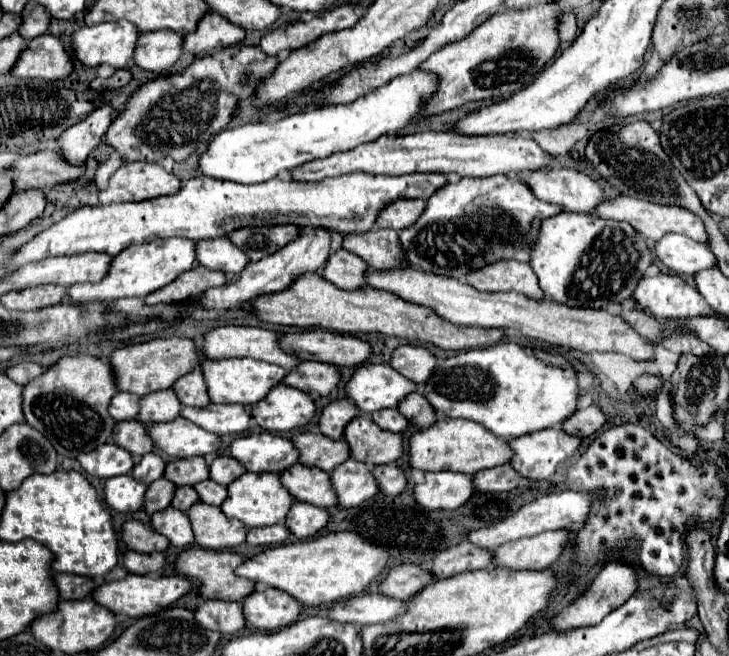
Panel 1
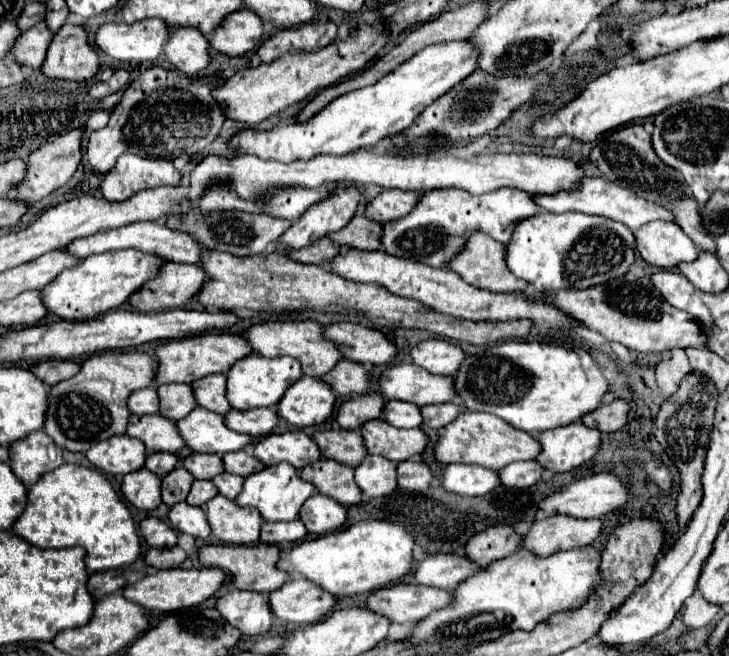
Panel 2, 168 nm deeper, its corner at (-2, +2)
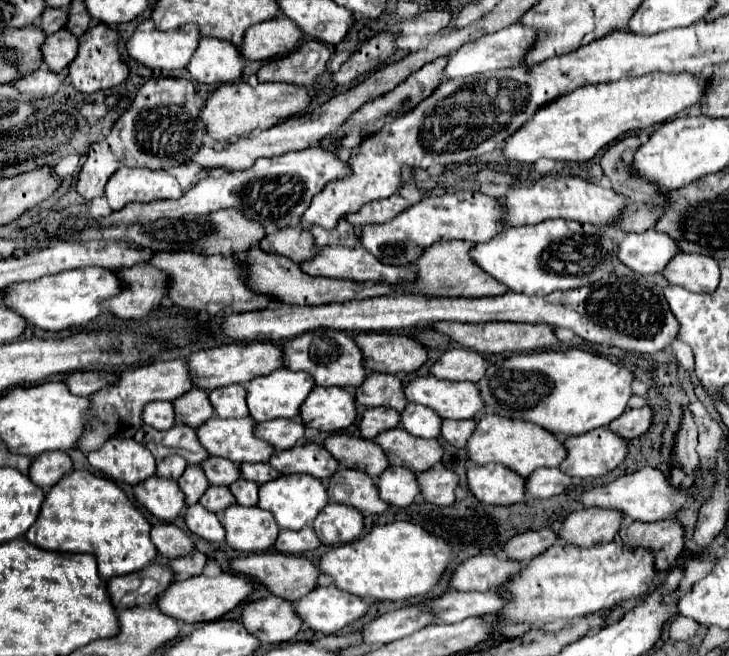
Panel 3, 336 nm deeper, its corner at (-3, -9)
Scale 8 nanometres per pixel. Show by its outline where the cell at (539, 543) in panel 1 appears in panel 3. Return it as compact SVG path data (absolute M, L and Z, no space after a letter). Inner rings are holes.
M584 507L574 511L558 529L560 539L580 547L594 547L614 541L624 515L606 507Z

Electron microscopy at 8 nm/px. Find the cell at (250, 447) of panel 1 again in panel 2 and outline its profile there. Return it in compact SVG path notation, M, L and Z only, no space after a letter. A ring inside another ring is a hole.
M299 430L285 434L269 434L261 438L255 444L253 454L263 462L265 468L275 466L279 462L287 462L297 470L321 458L321 452L313 444L313 440Z

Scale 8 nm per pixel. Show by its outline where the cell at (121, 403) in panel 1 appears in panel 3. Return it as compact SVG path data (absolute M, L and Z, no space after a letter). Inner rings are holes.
M152 401L148 403L148 407L144 407L144 423L166 431L170 427L176 425L176 415L174 415L174 405L170 401Z

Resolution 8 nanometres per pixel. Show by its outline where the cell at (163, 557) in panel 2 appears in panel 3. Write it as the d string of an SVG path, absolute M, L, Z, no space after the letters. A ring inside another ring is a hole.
M192 551L192 555L186 555L186 557L180 557L180 559L174 559L170 563L170 567L178 573L178 575L200 575L204 565L206 565L208 557L202 553L202 551Z

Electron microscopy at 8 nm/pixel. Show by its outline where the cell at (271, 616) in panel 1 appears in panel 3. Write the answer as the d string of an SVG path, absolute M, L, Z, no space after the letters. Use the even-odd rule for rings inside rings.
M334 585L316 587L304 599L296 603L296 611L304 621L304 627L318 633L338 633L364 617L376 601L362 599Z

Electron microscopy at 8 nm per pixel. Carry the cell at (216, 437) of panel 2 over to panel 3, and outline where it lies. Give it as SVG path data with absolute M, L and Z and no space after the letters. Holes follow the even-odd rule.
M212 417L198 429L200 443L208 449L210 455L232 459L234 463L260 463L268 461L274 453L274 447L254 435L256 421L246 419L222 419Z

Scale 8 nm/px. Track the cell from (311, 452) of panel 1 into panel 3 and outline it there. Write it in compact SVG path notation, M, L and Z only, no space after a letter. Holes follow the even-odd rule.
M336 433L324 441L324 447L340 461L342 467L360 469L372 477L380 477L390 465L382 447L374 441L350 435L350 433Z

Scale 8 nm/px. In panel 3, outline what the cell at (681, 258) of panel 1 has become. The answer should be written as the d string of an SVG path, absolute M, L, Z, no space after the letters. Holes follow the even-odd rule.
M652 229L644 233L628 233L616 247L616 259L640 275L660 273L664 263L678 253L676 243L672 243L668 235Z

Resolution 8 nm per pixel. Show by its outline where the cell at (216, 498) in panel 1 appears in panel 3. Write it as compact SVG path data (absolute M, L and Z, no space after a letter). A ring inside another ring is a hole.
M238 479L230 485L232 493L236 495L236 501L240 505L256 505L258 503L258 483L248 479Z

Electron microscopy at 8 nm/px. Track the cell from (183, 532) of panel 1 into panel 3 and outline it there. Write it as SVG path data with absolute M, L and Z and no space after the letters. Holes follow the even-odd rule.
M200 503L188 507L186 525L194 535L198 535L198 537L202 537L206 541L222 541L226 537L226 529L220 523L218 515L204 509Z

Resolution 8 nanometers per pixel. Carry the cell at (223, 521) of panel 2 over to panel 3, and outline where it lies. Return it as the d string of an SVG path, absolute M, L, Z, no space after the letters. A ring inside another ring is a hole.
M232 505L220 513L220 521L226 527L228 545L244 553L268 551L280 533L272 513L262 511L260 507Z

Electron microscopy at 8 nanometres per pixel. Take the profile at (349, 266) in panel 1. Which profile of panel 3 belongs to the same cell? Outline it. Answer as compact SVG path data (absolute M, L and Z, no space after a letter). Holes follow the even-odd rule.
M300 225L270 233L258 245L268 253L280 253L294 263L302 263L304 259L312 259L316 255L316 245L310 231L304 231Z

